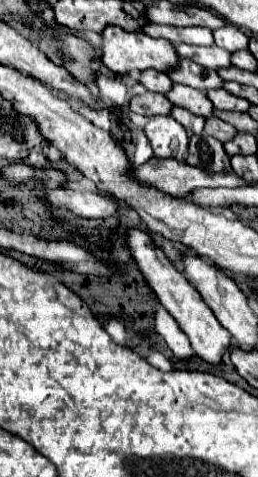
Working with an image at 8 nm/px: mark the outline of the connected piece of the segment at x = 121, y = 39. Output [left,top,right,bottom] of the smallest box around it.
[101,27,179,75]

